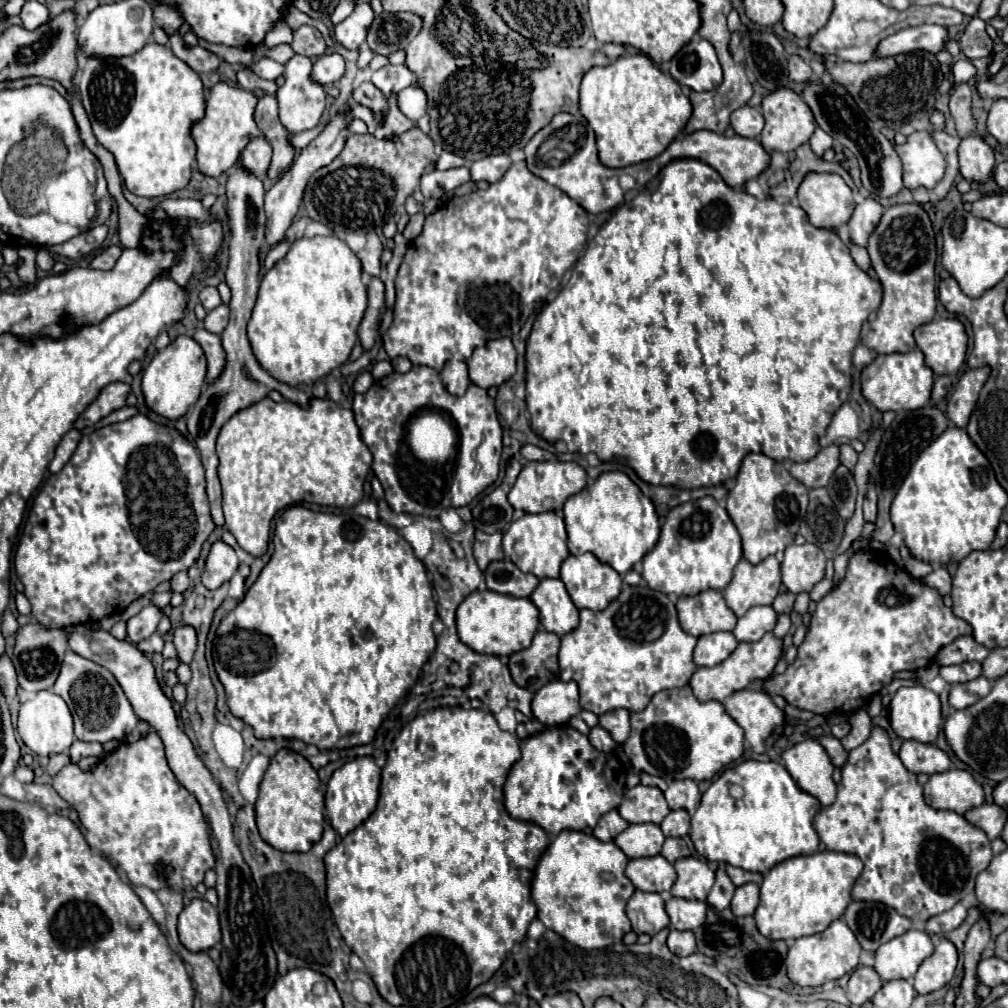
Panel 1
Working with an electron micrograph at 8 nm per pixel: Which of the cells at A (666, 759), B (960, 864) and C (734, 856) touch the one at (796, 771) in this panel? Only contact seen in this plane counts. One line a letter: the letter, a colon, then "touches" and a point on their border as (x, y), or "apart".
A: apart
B: touches (835, 797)
C: touches (798, 786)

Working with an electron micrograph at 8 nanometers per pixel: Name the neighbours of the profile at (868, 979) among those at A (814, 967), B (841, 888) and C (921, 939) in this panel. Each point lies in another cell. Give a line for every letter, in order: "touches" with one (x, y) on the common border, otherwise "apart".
A: touches (853, 969)
B: apart
C: touches (876, 972)

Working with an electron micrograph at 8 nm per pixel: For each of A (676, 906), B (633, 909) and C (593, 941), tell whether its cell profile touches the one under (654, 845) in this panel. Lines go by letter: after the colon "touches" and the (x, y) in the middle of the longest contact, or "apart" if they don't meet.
A: apart
B: apart
C: touches (621, 849)

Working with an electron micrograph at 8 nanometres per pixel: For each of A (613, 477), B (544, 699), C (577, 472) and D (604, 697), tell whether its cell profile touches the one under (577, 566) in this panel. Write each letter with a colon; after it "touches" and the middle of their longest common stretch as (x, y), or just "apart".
A: touches (599, 560)
B: apart
C: apart
D: touches (606, 606)

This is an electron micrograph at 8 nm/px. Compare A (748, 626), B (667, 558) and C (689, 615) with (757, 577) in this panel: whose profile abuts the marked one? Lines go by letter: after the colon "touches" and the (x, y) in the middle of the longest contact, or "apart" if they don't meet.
A: touches (754, 606)
B: touches (732, 574)
C: touches (729, 606)

